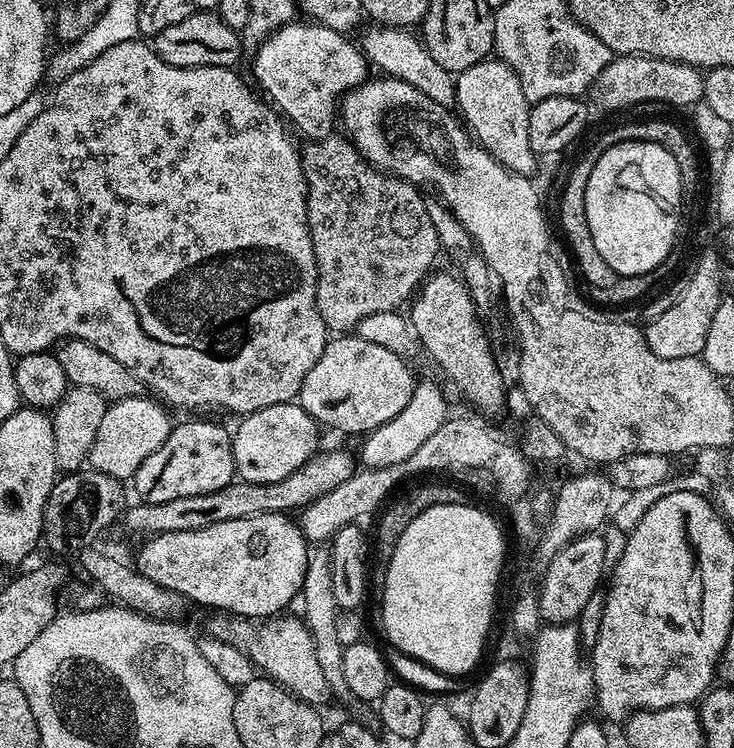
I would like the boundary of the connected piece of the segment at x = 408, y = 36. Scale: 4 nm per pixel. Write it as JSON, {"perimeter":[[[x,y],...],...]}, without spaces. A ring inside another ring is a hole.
{"perimeter":[[[372,26],[372,29],[358,40],[358,47],[369,63],[387,76],[393,76],[396,80],[410,82],[414,90],[422,90],[426,98],[438,102],[442,106],[452,108],[456,103],[456,82],[453,73],[442,70],[434,58],[430,58],[430,50],[424,45],[419,35],[403,28],[385,28]]]}

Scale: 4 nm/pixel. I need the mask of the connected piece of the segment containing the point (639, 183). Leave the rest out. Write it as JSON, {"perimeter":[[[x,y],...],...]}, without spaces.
{"perimeter":[[[626,141],[618,146],[610,146],[598,162],[594,162],[594,170],[590,170],[590,182],[586,182],[586,222],[590,222],[590,234],[594,234],[594,246],[598,246],[598,254],[610,262],[610,266],[616,271],[617,276],[637,276],[638,274],[652,274],[657,270],[656,267],[667,258],[672,252],[672,246],[677,243],[677,238],[672,235],[672,216],[674,215],[674,205],[682,198],[680,186],[680,170],[678,162],[671,157],[670,151],[663,149],[650,141]]]}

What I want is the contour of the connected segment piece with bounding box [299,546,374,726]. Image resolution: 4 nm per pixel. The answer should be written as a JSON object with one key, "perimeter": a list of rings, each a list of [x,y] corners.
{"perimeter":[[[320,546],[309,555],[308,569],[304,585],[300,591],[299,599],[304,600],[304,612],[302,619],[305,626],[310,630],[312,641],[314,642],[314,654],[318,654],[318,666],[322,666],[322,674],[326,674],[326,682],[330,686],[335,703],[340,703],[349,712],[351,719],[358,724],[371,725],[374,720],[374,712],[354,690],[350,690],[350,685],[346,683],[346,674],[342,674],[342,654],[346,647],[342,642],[338,642],[338,618],[341,609],[334,598],[334,574],[332,573],[332,562],[330,552],[327,547]]]}

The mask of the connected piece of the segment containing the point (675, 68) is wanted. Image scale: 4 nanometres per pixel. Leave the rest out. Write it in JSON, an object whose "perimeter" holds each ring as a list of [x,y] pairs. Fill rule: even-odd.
{"perimeter":[[[617,55],[600,72],[590,89],[590,97],[606,110],[624,110],[646,102],[660,102],[690,108],[703,99],[703,73],[688,63],[654,59],[640,55]]]}

